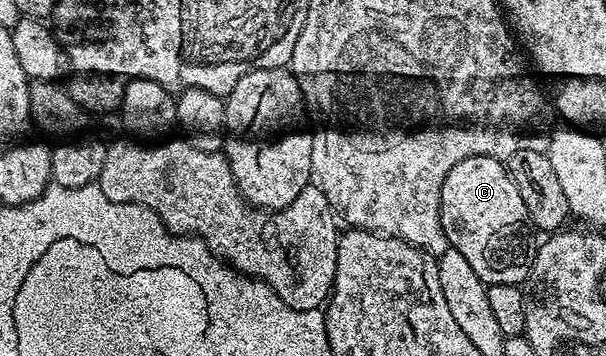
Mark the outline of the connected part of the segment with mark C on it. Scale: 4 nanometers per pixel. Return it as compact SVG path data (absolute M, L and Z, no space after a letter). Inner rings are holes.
M499 158L460 159L460 163L448 171L440 191L440 223L444 227L447 246L458 249L468 259L469 266L486 286L521 286L530 276L536 249L533 244L530 246L529 233L532 233L532 226L528 207L524 207L524 199L520 199L520 191L516 191L516 183L512 183L509 168Z

